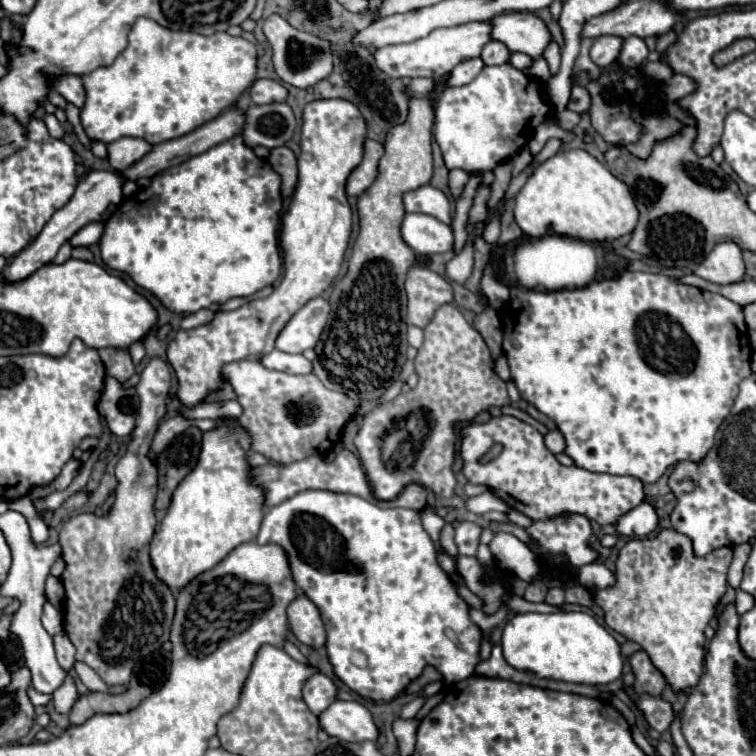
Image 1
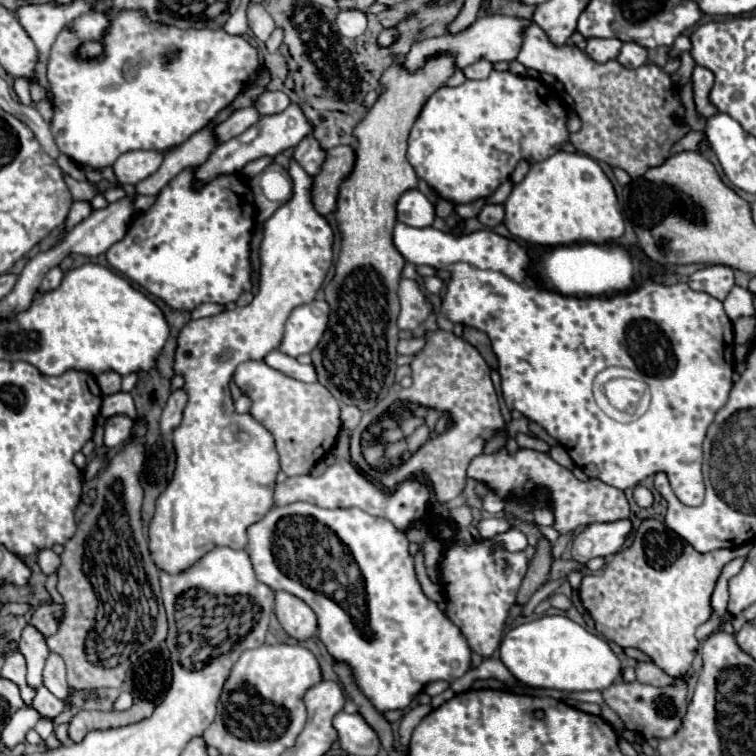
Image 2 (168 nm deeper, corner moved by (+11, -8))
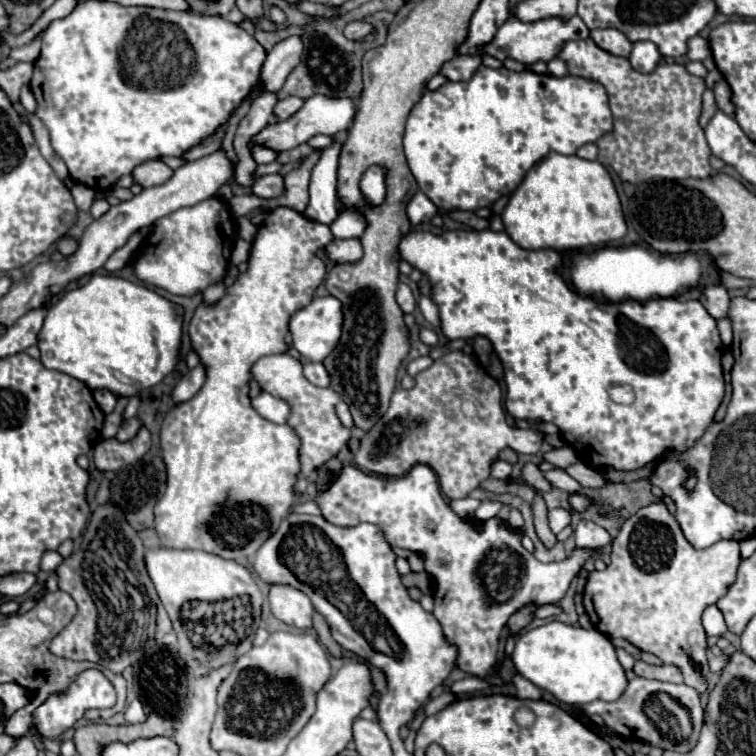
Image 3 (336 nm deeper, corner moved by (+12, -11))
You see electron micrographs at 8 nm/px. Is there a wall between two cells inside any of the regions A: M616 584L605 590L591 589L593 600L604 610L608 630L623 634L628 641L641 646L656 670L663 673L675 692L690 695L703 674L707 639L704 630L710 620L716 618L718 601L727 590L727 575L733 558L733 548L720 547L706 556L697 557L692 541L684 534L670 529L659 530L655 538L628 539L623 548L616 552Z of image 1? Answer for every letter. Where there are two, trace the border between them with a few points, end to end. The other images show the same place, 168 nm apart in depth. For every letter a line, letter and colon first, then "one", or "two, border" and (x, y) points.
A: one

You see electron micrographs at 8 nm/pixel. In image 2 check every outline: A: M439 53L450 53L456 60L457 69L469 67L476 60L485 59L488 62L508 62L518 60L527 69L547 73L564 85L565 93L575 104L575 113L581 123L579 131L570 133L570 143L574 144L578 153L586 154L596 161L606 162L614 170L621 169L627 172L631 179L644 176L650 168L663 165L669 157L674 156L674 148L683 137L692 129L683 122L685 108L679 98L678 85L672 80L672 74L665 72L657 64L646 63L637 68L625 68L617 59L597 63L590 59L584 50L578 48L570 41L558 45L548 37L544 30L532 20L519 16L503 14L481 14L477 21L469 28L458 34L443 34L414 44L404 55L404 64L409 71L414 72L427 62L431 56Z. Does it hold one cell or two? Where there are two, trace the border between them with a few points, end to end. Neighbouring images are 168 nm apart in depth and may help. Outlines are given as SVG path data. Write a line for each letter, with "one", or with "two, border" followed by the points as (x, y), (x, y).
A: two, border (531, 22), (525, 29), (516, 59)

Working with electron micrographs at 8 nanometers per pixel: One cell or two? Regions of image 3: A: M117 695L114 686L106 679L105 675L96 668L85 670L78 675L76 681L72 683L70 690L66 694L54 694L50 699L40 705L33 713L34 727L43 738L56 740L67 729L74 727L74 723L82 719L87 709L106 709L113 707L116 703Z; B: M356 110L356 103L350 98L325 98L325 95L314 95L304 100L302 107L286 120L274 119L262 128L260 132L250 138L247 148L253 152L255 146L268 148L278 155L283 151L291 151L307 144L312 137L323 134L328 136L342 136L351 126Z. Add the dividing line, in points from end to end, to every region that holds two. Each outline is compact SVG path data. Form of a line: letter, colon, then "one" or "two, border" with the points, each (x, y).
A: one
B: one

